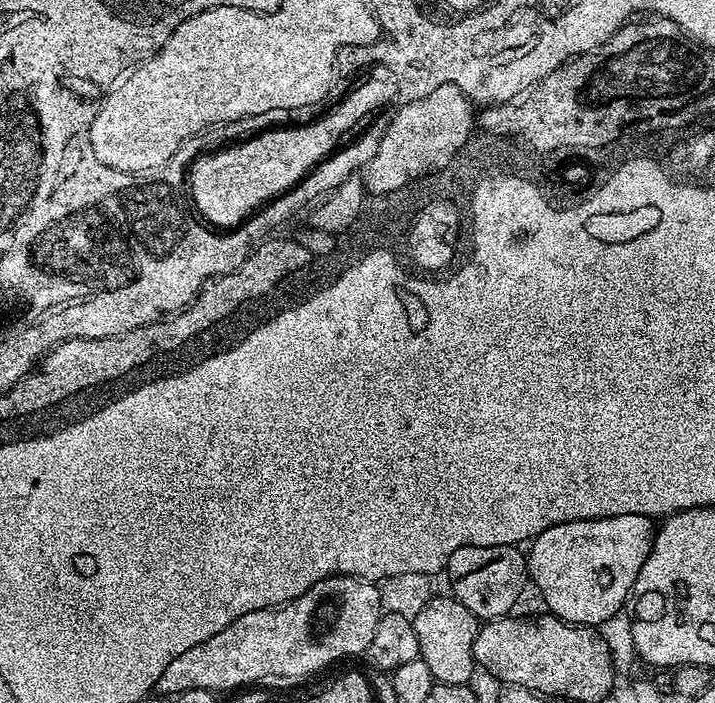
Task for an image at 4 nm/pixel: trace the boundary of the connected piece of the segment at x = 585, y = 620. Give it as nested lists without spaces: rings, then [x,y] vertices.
[[[642,514],[575,520],[542,530],[527,545],[528,579],[534,581],[551,615],[567,624],[601,626],[629,603],[642,562],[652,549],[654,524]]]

